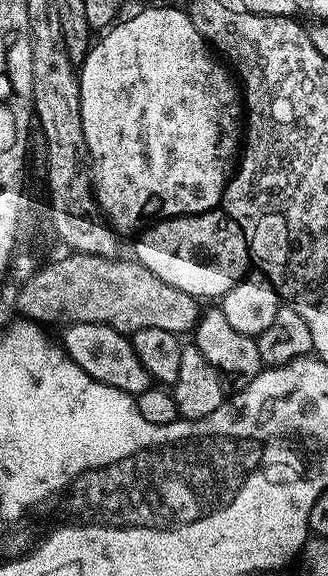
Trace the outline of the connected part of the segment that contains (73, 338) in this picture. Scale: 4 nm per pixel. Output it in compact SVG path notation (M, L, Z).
M69 323L62 331L63 352L74 363L81 365L81 369L85 369L89 377L136 397L152 387L151 374L145 369L141 357L137 357L130 338L124 332L100 323Z

